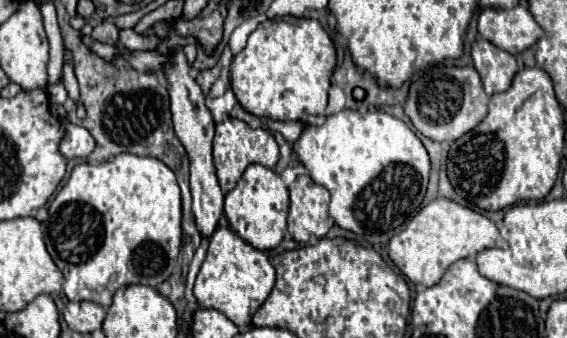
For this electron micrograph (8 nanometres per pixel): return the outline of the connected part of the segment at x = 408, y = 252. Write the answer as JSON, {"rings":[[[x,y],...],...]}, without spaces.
{"rings":[[[437,197],[435,201],[425,205],[399,230],[389,241],[389,259],[411,283],[425,287],[433,287],[435,283],[439,283],[443,273],[459,259],[473,259],[483,249],[507,247],[493,221],[443,197]]]}

